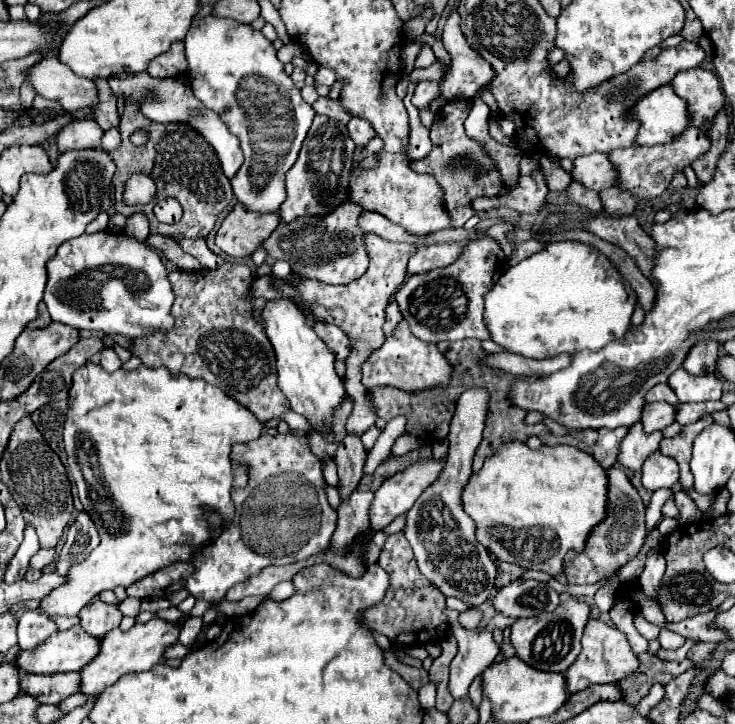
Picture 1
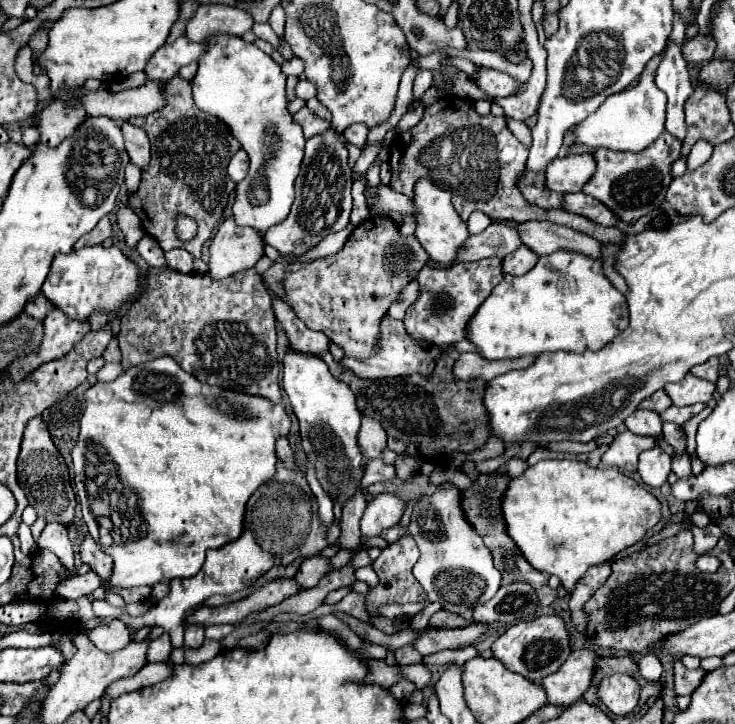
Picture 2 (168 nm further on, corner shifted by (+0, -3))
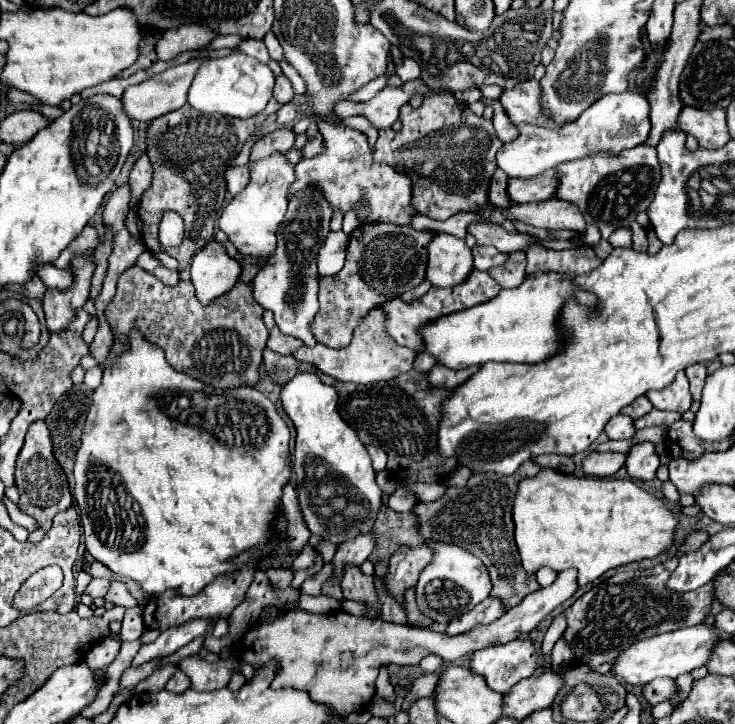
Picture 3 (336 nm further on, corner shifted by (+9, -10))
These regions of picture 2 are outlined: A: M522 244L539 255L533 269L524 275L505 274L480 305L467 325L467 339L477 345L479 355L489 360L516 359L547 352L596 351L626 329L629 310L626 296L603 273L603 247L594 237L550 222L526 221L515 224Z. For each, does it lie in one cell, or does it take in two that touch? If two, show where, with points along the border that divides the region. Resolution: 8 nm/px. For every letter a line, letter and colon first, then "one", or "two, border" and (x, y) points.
A: two, border (539, 256), (550, 254), (557, 248), (568, 248), (571, 251), (577, 251), (601, 260)

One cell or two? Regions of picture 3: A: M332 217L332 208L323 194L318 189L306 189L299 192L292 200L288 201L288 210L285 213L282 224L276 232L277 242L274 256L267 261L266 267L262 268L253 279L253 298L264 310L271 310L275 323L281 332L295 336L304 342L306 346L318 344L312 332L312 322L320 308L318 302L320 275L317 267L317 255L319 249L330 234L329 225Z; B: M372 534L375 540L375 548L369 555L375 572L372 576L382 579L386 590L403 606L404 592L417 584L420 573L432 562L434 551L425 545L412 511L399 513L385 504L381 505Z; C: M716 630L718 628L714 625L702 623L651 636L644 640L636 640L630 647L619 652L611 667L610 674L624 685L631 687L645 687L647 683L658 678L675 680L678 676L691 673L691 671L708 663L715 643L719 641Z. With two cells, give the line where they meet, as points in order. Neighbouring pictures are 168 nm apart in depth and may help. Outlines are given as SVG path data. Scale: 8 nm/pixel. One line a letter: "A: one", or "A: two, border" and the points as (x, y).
A: one
B: two, border (424, 544), (414, 548), (401, 546), (388, 560), (387, 572), (383, 579)
C: one

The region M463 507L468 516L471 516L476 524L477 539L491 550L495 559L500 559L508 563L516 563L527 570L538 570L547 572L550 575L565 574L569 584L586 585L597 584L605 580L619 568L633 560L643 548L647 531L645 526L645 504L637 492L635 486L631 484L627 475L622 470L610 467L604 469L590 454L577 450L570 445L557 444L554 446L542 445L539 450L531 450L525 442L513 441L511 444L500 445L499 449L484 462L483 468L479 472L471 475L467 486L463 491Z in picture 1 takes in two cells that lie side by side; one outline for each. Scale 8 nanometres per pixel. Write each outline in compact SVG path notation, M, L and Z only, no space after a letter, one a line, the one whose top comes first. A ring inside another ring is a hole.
M513 441L511 444L500 445L499 449L484 462L483 468L471 475L467 486L464 487L463 507L466 514L471 516L476 524L477 539L485 546L485 549L491 550L495 559L516 563L516 565L527 568L527 570L538 570L547 572L550 575L557 575L564 573L567 553L581 553L585 545L587 545L587 540L591 537L591 533L595 531L600 523L605 522L608 511L608 492L609 476L607 469L604 469L590 454L579 449L577 450L573 446L559 443L554 446L542 445L539 450L531 450L525 442Z
M610 467L607 474L609 476L607 518L591 533L581 553L567 553L563 574L566 575L569 584L597 584L602 580L608 580L614 571L619 571L619 568L640 553L647 537L646 506L639 492L622 470Z

